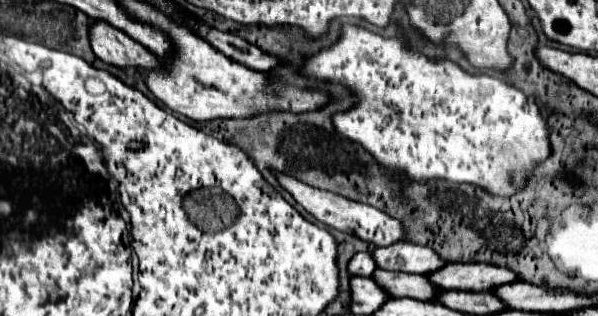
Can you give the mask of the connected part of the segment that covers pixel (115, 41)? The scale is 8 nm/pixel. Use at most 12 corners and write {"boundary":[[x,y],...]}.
{"boundary":[[104,20],[90,26],[94,54],[118,68],[148,70],[158,58]]}

